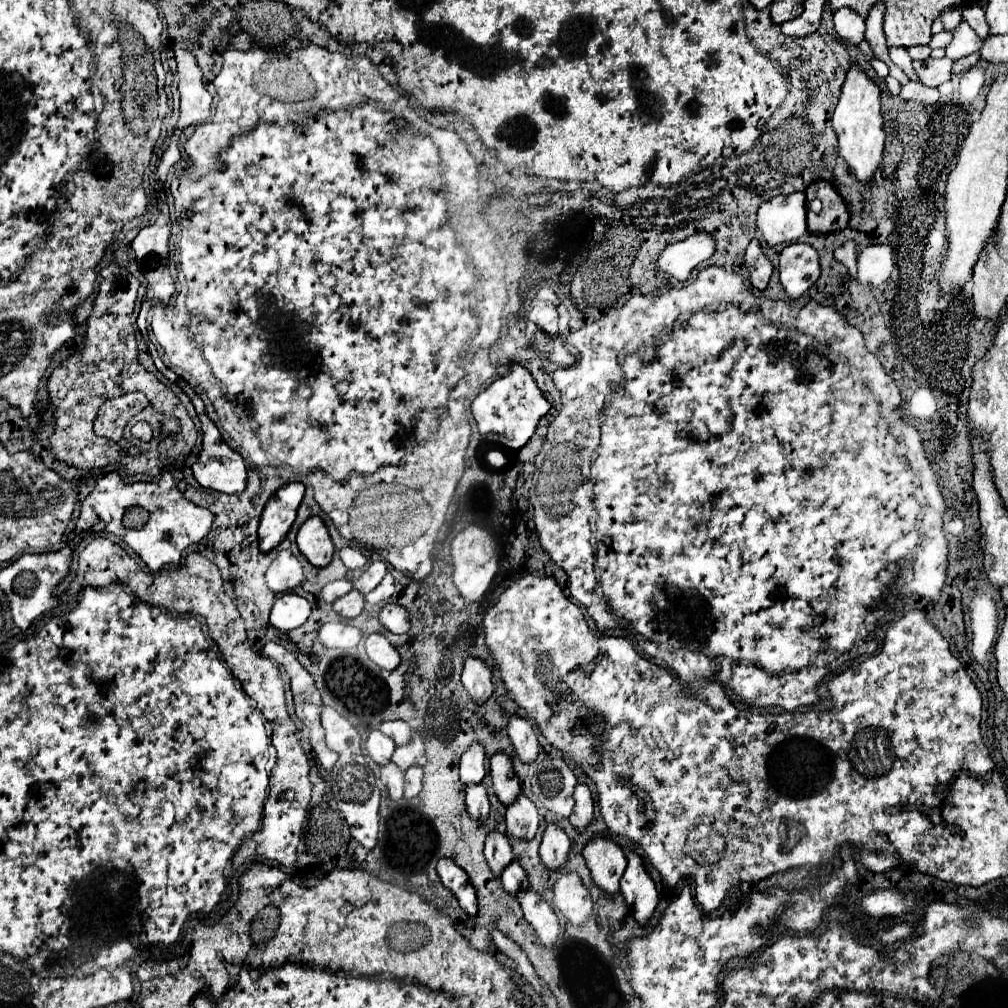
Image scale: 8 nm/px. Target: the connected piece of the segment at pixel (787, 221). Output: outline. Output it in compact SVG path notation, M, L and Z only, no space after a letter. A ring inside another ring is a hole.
M792 193L792 195L778 195L758 209L758 231L764 235L768 247L776 247L780 243L790 243L802 237L806 229L806 197L804 193Z

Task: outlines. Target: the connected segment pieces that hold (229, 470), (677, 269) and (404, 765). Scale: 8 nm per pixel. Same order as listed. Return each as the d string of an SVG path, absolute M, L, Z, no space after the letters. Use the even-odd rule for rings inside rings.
M202 415L200 421L202 421L204 439L198 461L192 465L192 473L196 481L202 487L220 493L244 491L248 483L244 459L222 441L220 431L206 415Z
M696 233L684 241L668 245L658 261L656 275L672 279L674 283L684 283L690 277L690 271L706 261L714 253L714 239L706 233Z
M414 733L412 741L408 745L402 745L402 747L396 747L394 755L392 755L392 763L396 763L402 771L408 771L410 767L424 767L426 761L424 761L424 743L422 743L422 737L418 733Z

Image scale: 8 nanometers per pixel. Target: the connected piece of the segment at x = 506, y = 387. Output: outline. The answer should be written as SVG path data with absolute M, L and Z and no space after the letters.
M520 363L510 365L510 373L502 379L496 379L486 391L482 391L472 401L472 415L476 419L482 439L492 443L502 443L510 449L522 449L528 439L534 435L536 423L550 409L550 403L544 399L530 371Z

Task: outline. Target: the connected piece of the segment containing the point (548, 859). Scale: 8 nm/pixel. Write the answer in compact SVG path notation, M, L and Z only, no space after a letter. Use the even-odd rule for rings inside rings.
M548 825L540 843L540 859L548 871L560 871L566 861L568 861L568 851L570 851L570 839L566 833L556 827Z

